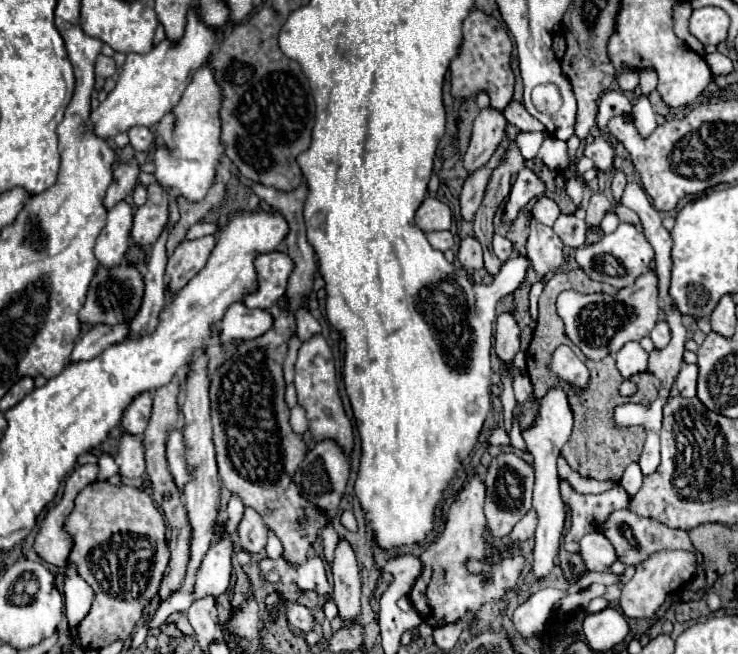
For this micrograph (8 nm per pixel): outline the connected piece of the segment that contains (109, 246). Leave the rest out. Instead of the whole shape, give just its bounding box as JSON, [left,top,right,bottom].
[94,202,132,268]

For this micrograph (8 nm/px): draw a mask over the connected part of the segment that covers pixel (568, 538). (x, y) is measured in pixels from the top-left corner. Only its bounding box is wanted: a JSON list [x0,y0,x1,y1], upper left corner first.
[560,482,628,552]

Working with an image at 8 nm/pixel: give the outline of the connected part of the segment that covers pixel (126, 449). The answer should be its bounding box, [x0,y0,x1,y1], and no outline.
[114,434,146,478]

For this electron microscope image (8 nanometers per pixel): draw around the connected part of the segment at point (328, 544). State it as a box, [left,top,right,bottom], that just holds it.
[322,526,338,566]

